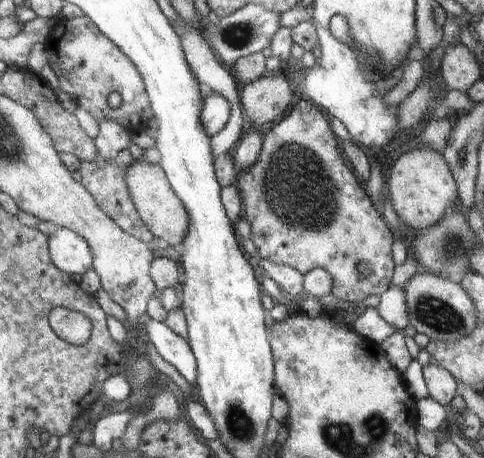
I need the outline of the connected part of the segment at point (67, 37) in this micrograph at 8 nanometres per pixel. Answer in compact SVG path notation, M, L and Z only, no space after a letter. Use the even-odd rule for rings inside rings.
M88 17L60 18L53 26L45 45L50 53L48 62L60 80L62 91L70 95L94 119L118 121L128 132L139 132L147 127L152 119L152 109L140 72L136 71L132 61ZM110 93L118 93L122 98L122 103L115 112L108 105Z

